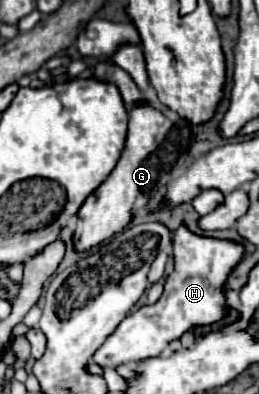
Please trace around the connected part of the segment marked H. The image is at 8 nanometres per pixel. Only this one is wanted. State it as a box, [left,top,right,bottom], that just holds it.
[93,226,243,368]

